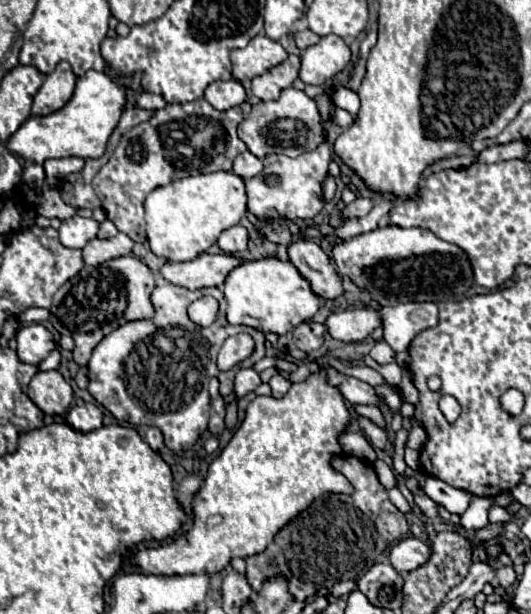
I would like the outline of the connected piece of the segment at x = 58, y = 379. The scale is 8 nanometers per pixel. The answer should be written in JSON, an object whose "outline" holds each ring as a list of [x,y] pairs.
{"outline":[[[39,370],[29,382],[27,394],[45,414],[65,414],[73,400],[73,390],[59,370]]]}

